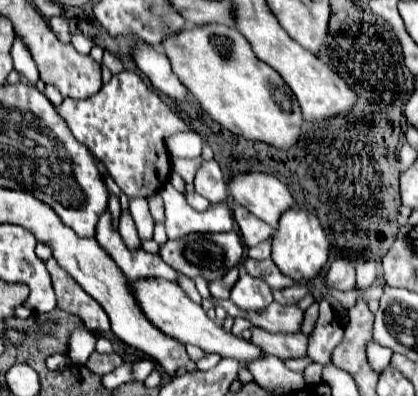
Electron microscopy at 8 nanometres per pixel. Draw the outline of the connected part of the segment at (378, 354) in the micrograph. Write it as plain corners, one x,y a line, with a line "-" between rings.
369,341
369,343
367,343
367,359
369,359
371,369
373,369
377,375
381,375
381,371
387,369
391,355
393,355
391,349
381,347
381,345
377,345
375,341

